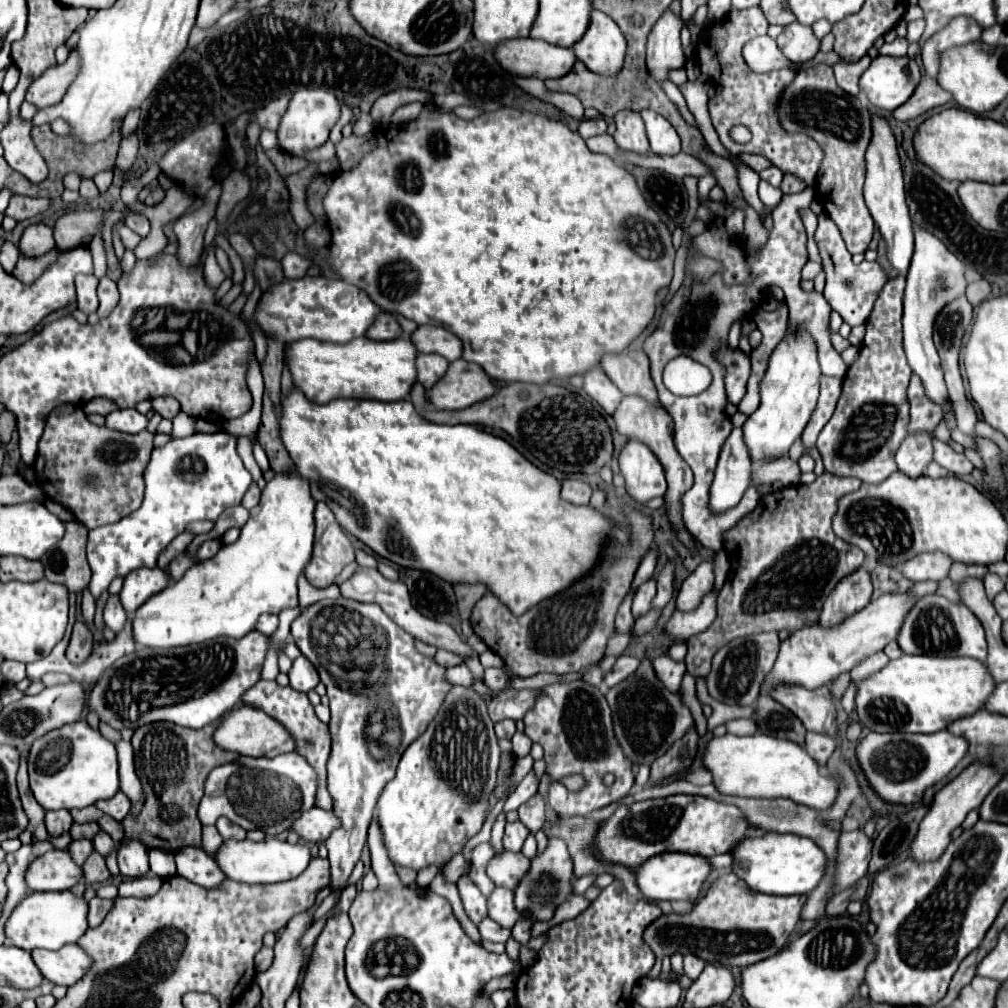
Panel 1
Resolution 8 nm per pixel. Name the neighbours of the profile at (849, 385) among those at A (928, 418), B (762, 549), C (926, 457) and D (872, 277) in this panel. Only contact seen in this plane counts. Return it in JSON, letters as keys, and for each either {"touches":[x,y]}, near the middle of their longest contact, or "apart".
{"A":{"touches":[909,403]},"B":{"touches":[844,476]},"C":{"touches":[896,451]},"D":{"touches":[875,300]}}

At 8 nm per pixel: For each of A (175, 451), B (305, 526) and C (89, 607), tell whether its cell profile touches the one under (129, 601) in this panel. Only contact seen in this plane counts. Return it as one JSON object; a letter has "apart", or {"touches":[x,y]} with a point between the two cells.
{"A":{"touches":[139,568]},"B":{"touches":[148,598]},"C":"apart"}

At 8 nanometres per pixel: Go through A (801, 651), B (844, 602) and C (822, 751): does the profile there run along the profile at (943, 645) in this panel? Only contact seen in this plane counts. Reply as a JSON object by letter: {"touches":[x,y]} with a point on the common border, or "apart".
{"A":{"touches":[904,618]},"B":"apart","C":"apart"}

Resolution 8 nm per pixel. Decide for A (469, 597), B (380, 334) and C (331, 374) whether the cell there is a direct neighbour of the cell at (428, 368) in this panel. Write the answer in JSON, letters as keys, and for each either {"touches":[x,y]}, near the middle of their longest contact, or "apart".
{"A":"apart","B":"apart","C":{"touches":[415,366]}}

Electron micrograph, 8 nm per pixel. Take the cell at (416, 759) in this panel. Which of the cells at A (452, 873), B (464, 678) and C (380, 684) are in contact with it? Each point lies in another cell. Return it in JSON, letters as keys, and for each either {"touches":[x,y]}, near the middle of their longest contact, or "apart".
{"A":{"touches":[453,856]},"B":{"touches":[462,685]},"C":{"touches":[408,746]}}

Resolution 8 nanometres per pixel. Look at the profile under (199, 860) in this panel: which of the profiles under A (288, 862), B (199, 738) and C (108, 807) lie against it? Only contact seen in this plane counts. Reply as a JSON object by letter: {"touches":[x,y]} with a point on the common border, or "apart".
{"A":{"touches":[218,866]},"B":{"touches":[187,846]},"C":"apart"}

